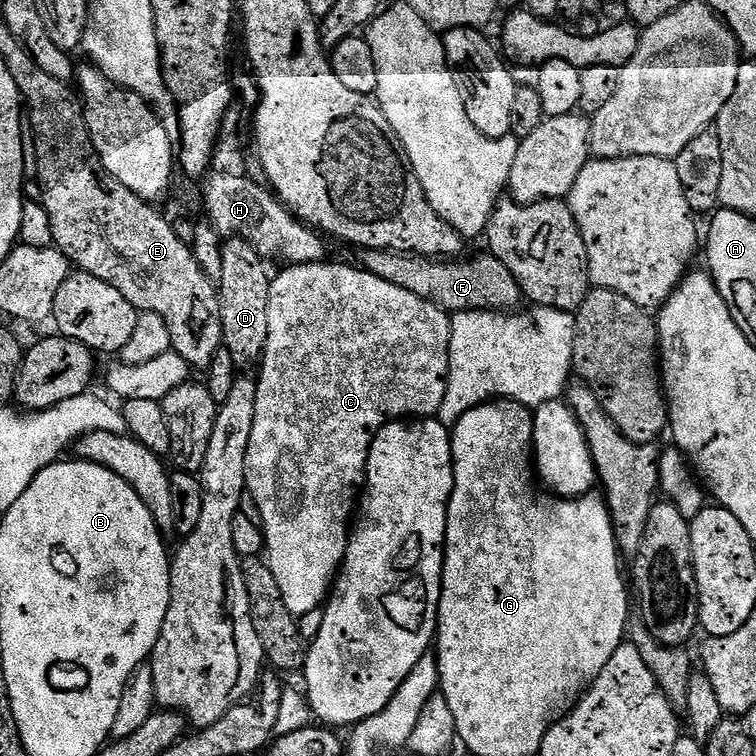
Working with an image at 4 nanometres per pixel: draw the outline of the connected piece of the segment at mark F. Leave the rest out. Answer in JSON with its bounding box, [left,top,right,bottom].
[359,248,522,314]

